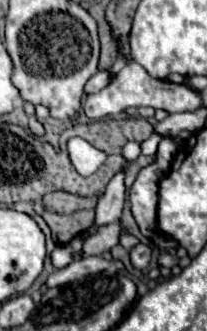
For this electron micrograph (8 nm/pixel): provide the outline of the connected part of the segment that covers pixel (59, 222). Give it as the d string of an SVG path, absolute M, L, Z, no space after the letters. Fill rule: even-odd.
M43 211L43 219L47 221L53 241L57 245L65 245L69 243L77 233L83 233L85 229L91 227L93 223L93 211L77 211L75 217L63 217L57 213L47 213Z

